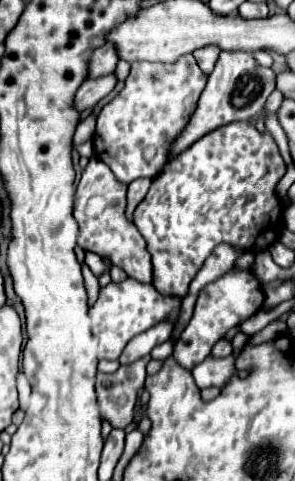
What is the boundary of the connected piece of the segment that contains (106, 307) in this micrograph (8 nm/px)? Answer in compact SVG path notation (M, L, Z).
M130 277L120 283L108 283L106 287L100 287L98 301L88 311L90 323L92 323L92 333L98 341L98 357L114 361L124 351L126 343L130 339L134 339L136 335L140 335L164 321L176 325L176 321L180 317L180 307L182 307L180 297L158 293L154 289L154 285L140 283Z

